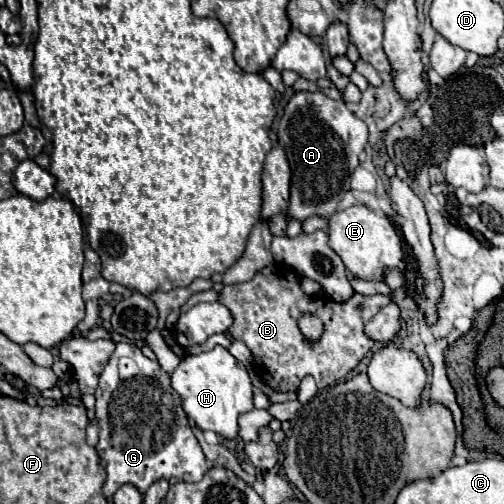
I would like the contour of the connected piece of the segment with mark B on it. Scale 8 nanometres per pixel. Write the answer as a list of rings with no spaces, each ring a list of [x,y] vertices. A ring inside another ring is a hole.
[[[268,265],[246,283],[226,285],[220,293],[220,303],[232,311],[234,323],[228,331],[252,351],[260,369],[260,379],[274,391],[286,393],[296,391],[304,375],[314,375],[318,387],[334,385],[338,379],[346,377],[372,349],[374,341],[364,333],[364,325],[388,303],[388,297],[354,293],[344,303],[334,303],[332,299],[324,301],[316,295],[308,297],[302,293],[300,279],[292,269],[284,265]],[[302,313],[320,317],[324,327],[328,327],[318,341],[308,341],[302,335],[298,327],[298,317]]]

